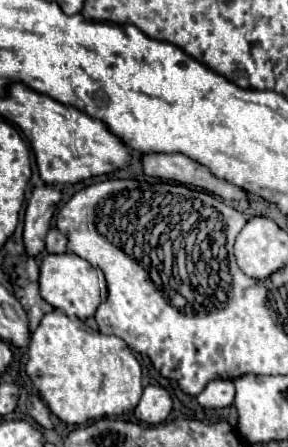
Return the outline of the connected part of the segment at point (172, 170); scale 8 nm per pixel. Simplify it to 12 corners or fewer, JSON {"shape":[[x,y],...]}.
{"shape":[[181,155],[143,157],[145,175],[199,187],[221,199],[249,197],[215,177],[205,165]]}

